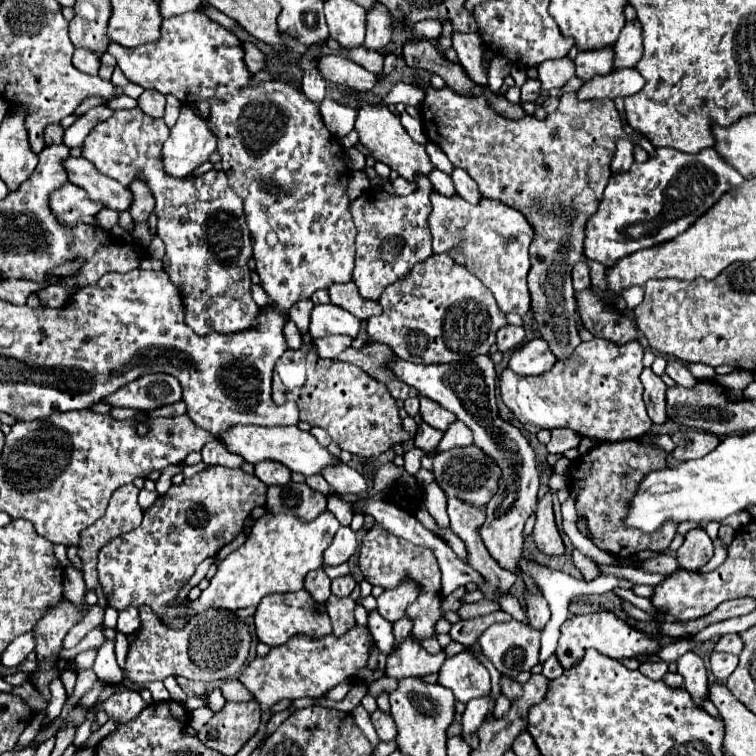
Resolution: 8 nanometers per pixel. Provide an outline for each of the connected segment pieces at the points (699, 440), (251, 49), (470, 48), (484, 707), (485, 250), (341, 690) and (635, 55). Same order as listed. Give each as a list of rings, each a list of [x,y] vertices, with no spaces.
[[[680,428],[678,432],[672,434],[672,442],[676,444],[672,450],[672,456],[676,460],[702,458],[720,444],[718,436],[694,428]]]
[[[242,42],[242,46],[244,46],[244,64],[246,64],[246,68],[250,72],[260,72],[262,70],[262,58],[264,58],[262,50],[252,42]]]
[[[456,32],[456,34],[452,34],[452,48],[456,50],[456,54],[460,58],[460,64],[464,66],[466,74],[474,82],[488,84],[486,70],[482,68],[482,52],[484,52],[482,38],[476,36],[476,32],[474,34]]]
[[[488,696],[486,698],[476,698],[474,702],[466,704],[466,710],[464,710],[462,722],[460,722],[462,724],[462,736],[476,734],[490,708],[492,708],[492,702],[490,702]]]
[[[432,192],[432,206],[428,226],[432,232],[434,252],[448,254],[456,264],[478,276],[484,286],[490,288],[504,314],[514,312],[526,316],[532,302],[526,286],[526,274],[530,270],[528,248],[536,236],[526,216],[516,208],[488,198],[482,198],[478,204],[470,204],[460,194],[444,196]]]
[[[338,684],[338,686],[334,686],[324,698],[328,698],[328,700],[334,700],[334,702],[342,702],[344,700],[344,696],[348,694],[348,690],[352,688],[353,685],[350,684]]]
[[[638,20],[626,22],[626,26],[620,32],[620,38],[614,44],[614,50],[616,50],[614,70],[620,70],[620,68],[636,68],[638,60],[644,54],[642,26],[640,26]]]

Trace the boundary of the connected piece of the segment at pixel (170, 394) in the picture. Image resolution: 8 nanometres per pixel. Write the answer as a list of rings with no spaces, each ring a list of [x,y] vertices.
[[[146,374],[104,398],[110,406],[128,406],[138,410],[156,410],[178,400],[182,400],[182,388],[170,374]]]

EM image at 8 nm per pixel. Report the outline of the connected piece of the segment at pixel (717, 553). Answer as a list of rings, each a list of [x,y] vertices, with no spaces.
[[[716,538],[716,540],[714,540],[714,556],[712,556],[712,560],[704,566],[702,572],[710,572],[710,570],[714,570],[714,568],[726,558],[726,548],[728,548],[728,546],[726,546],[720,538]]]

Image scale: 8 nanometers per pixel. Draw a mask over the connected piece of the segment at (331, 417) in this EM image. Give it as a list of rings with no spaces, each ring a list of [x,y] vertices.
[[[314,342],[302,344],[298,350],[288,348],[276,362],[272,400],[276,404],[294,400],[300,408],[300,420],[326,428],[332,442],[358,456],[376,456],[388,450],[394,442],[406,442],[412,438],[402,430],[396,400],[382,382],[374,380],[358,366],[320,358]]]

